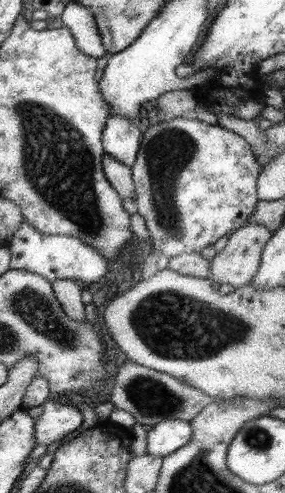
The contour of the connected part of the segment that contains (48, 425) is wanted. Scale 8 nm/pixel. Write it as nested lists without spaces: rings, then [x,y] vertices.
[[[47,398],[43,414],[35,424],[36,445],[49,445],[81,427],[83,414],[72,404],[61,405]]]

